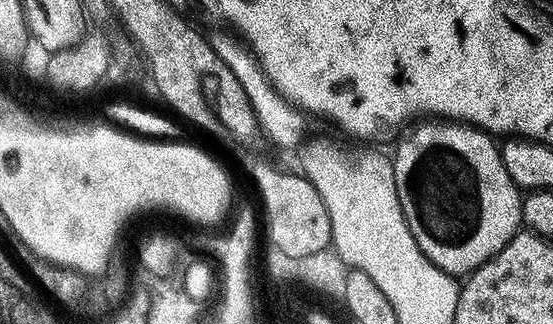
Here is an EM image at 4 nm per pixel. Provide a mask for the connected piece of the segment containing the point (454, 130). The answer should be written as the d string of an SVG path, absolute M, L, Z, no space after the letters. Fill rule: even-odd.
M422 122L418 126L419 128L395 152L392 152L396 194L400 198L400 206L402 207L404 218L408 222L408 230L412 230L412 238L416 238L416 242L420 246L422 253L437 268L444 270L449 276L465 278L480 266L484 266L484 262L488 262L497 252L504 250L504 246L508 246L508 242L520 231L522 228L523 193L516 186L516 182L512 182L508 170L504 170L504 162L502 161L499 145L491 133L484 132L481 128L475 128L461 122Z

